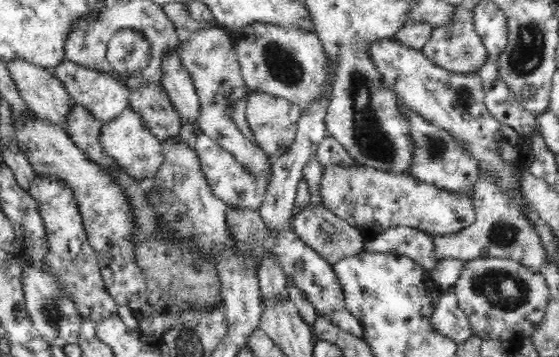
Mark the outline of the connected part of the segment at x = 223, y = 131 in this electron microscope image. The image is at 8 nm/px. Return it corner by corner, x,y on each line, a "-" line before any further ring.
211,27
201,29
190,34
187,41
179,43
178,55
180,61
193,81
200,102
200,117
198,126
200,131
209,138
217,141
217,144
229,151
237,162
241,163
247,171
257,175
270,178
272,175
272,161
265,151
251,143
247,137
241,134
240,129
231,119
231,106
247,97
248,86
242,77
238,56
230,33
226,28

